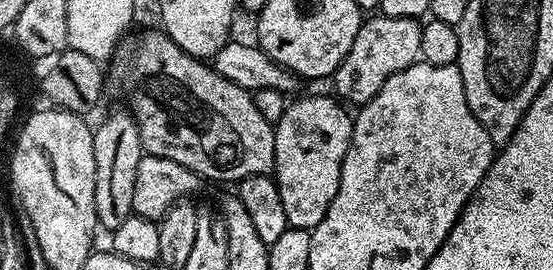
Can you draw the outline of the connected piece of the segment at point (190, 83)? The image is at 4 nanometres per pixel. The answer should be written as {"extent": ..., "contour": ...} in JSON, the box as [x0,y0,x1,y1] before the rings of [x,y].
{"extent":[122,32,274,183],"contour":[[[157,32],[144,34],[139,39],[138,46],[122,61],[122,85],[126,88],[126,101],[130,104],[127,105],[128,112],[134,116],[134,122],[138,124],[143,150],[152,157],[172,159],[172,163],[180,163],[180,167],[188,167],[188,171],[192,171],[200,179],[206,180],[207,177],[210,181],[231,181],[231,183],[237,183],[243,181],[246,177],[260,177],[273,174],[274,125],[268,119],[264,119],[264,115],[260,115],[260,111],[256,111],[256,103],[251,90],[236,87],[236,83],[224,79],[224,75],[220,75],[205,60],[188,55],[180,47],[176,47],[176,43],[166,32]]]}

